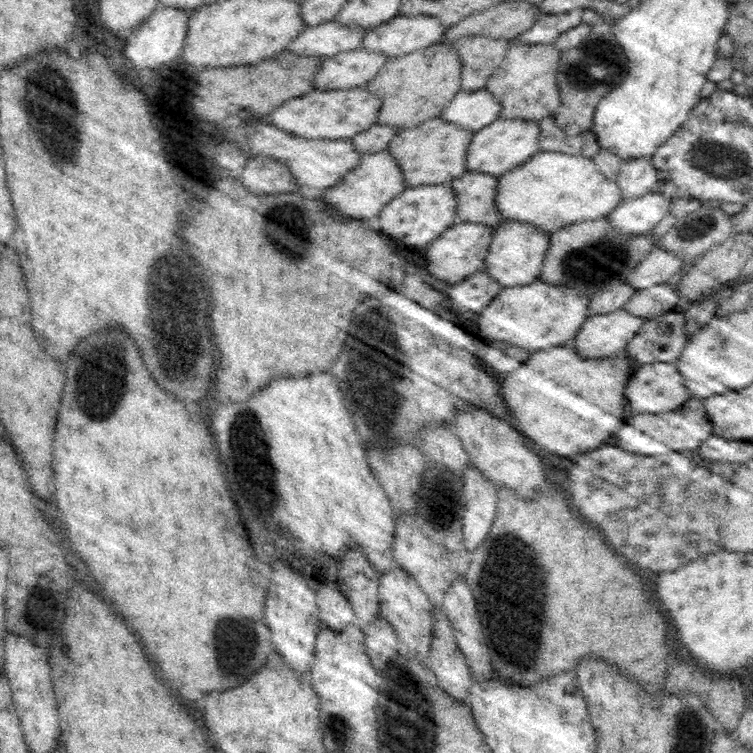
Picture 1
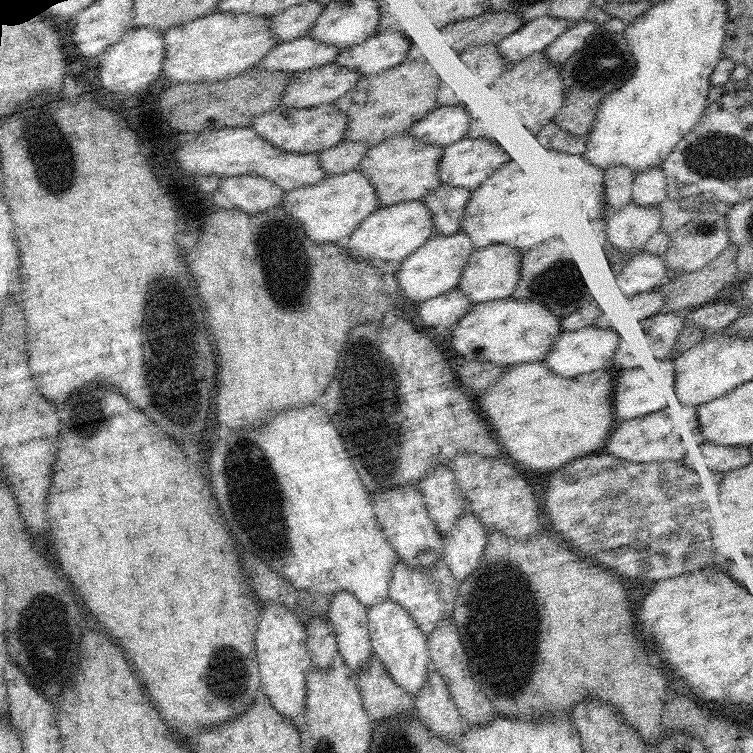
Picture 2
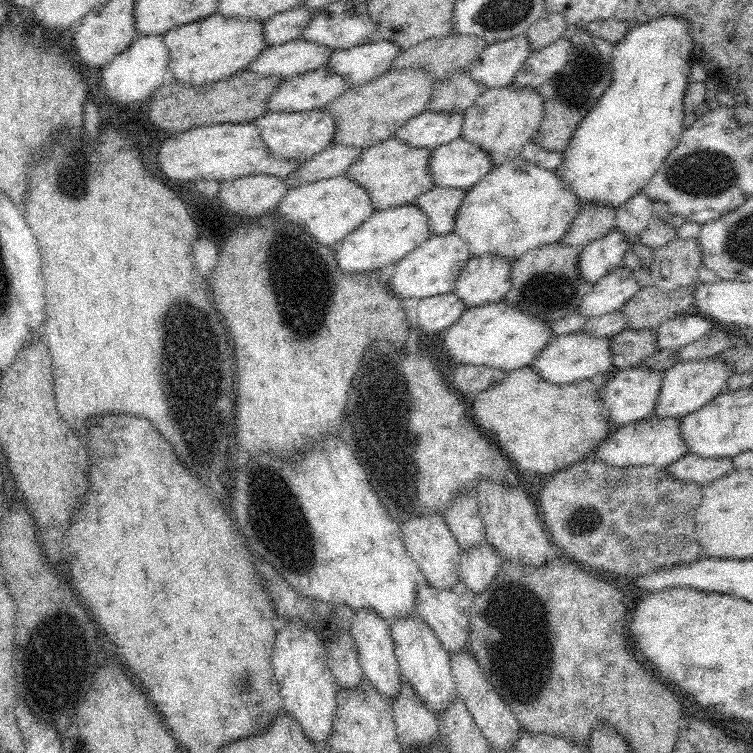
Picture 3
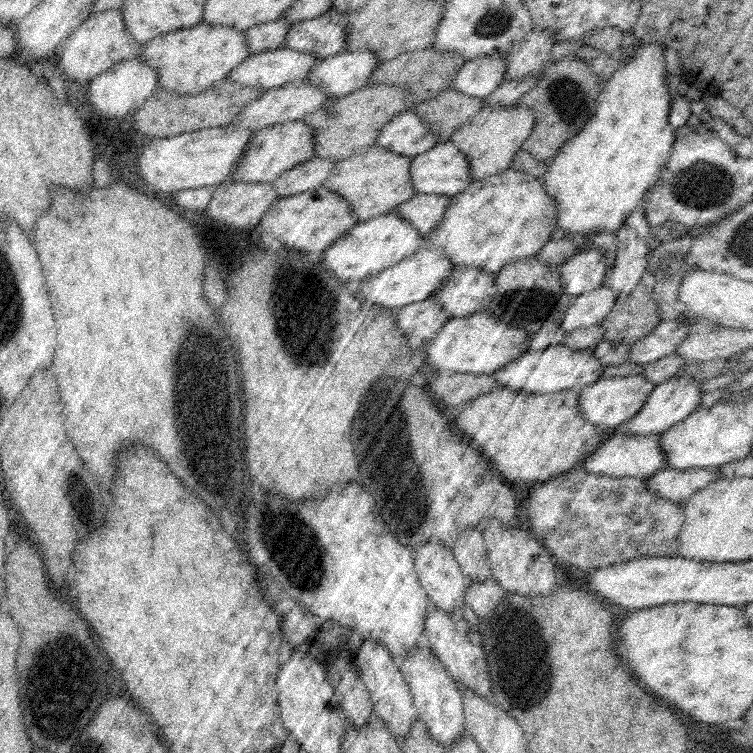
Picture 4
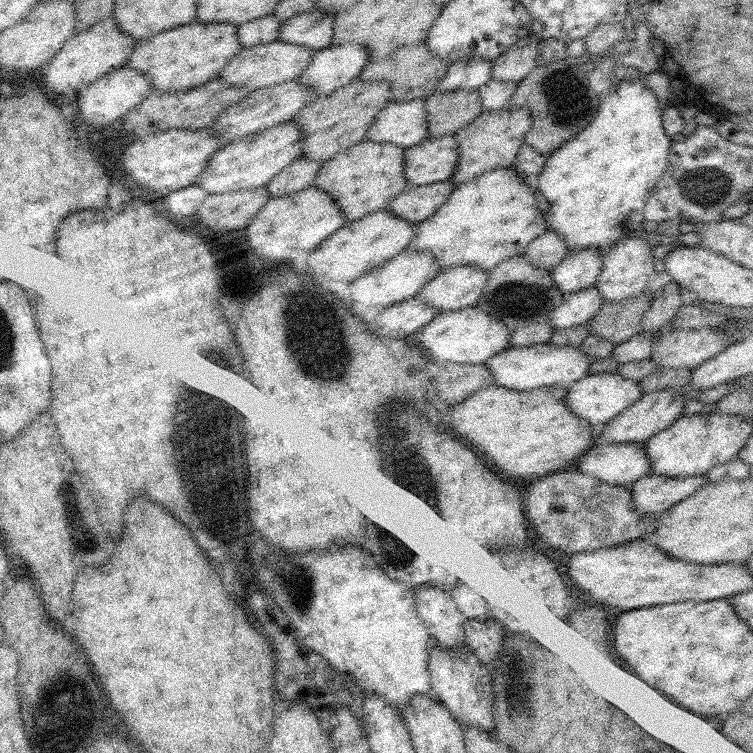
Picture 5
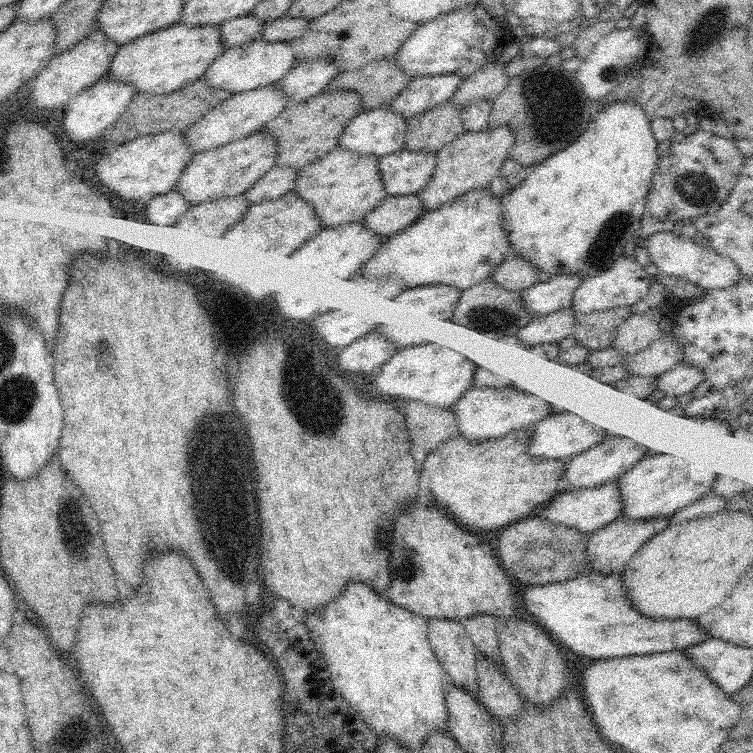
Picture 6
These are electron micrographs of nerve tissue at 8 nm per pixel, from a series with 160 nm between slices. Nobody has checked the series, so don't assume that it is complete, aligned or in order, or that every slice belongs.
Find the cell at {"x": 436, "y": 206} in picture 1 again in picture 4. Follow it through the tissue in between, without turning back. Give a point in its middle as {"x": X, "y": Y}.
{"x": 371, "y": 246}

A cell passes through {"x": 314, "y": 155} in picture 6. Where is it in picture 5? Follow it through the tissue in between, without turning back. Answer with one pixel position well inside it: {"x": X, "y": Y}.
{"x": 331, "y": 123}

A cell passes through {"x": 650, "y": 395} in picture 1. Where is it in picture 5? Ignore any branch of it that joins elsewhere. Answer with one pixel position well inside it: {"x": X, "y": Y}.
{"x": 596, "y": 399}

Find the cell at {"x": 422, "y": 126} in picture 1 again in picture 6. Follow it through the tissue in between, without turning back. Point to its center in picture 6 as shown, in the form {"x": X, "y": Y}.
{"x": 341, "y": 187}

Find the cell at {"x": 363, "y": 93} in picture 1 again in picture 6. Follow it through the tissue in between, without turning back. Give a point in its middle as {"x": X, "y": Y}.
{"x": 230, "y": 171}

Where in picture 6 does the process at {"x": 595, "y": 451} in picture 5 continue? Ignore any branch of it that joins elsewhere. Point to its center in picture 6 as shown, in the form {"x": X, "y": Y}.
{"x": 589, "y": 510}

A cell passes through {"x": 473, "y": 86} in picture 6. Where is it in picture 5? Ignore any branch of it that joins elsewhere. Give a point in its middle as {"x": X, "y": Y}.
{"x": 513, "y": 65}

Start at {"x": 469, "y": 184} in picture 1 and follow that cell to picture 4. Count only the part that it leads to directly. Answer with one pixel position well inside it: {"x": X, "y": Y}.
{"x": 424, "y": 212}

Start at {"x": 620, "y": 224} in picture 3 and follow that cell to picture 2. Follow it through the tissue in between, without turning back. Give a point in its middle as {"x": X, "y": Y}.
{"x": 650, "y": 187}

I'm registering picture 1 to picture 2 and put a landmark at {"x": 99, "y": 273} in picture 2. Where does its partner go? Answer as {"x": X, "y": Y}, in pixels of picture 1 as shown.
{"x": 108, "y": 267}

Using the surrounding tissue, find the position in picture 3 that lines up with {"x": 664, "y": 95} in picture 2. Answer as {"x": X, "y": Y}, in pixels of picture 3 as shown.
{"x": 649, "y": 104}

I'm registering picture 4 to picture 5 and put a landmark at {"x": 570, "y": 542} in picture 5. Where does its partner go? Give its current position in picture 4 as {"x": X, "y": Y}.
{"x": 563, "y": 553}

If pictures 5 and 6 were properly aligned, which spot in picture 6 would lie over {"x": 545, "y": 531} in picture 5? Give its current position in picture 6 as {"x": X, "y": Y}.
{"x": 529, "y": 568}

